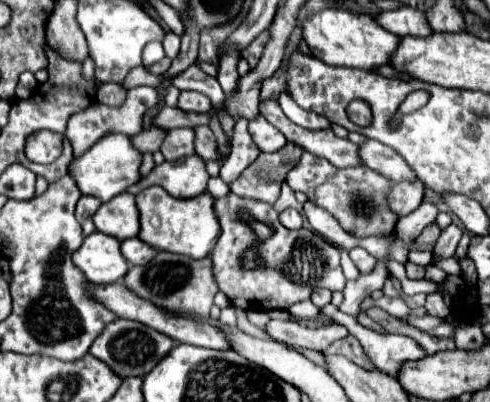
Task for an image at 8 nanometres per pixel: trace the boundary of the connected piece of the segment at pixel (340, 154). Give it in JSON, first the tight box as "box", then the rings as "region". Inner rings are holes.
{"box":[259,100,363,168],"region":[[[267,100],[259,106],[263,116],[279,128],[289,142],[295,142],[309,150],[311,154],[319,158],[327,158],[333,166],[337,168],[349,168],[349,166],[359,166],[363,160],[359,160],[359,146],[353,144],[347,138],[337,138],[333,130],[305,130],[297,124],[293,124],[281,110],[277,100]]]}

